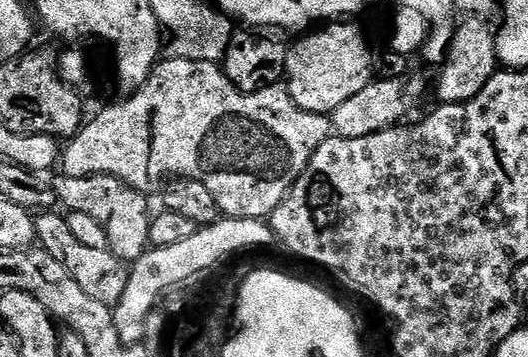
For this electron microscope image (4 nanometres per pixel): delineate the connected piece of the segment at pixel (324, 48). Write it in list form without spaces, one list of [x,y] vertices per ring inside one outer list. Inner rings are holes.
[[[327,22],[320,32],[303,36],[287,49],[285,83],[291,100],[306,112],[330,114],[353,94],[365,90],[375,76],[375,56],[367,36],[355,22]]]

